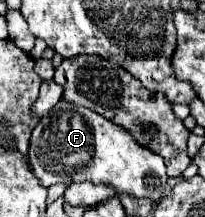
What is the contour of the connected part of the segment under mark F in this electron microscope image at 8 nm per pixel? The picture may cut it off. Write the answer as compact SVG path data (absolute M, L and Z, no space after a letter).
M65 99L43 115L39 125L33 129L29 143L29 165L45 187L91 181L105 183L117 193L151 197L153 201L159 201L167 187L167 173L161 155L137 145L131 133L113 121Z

